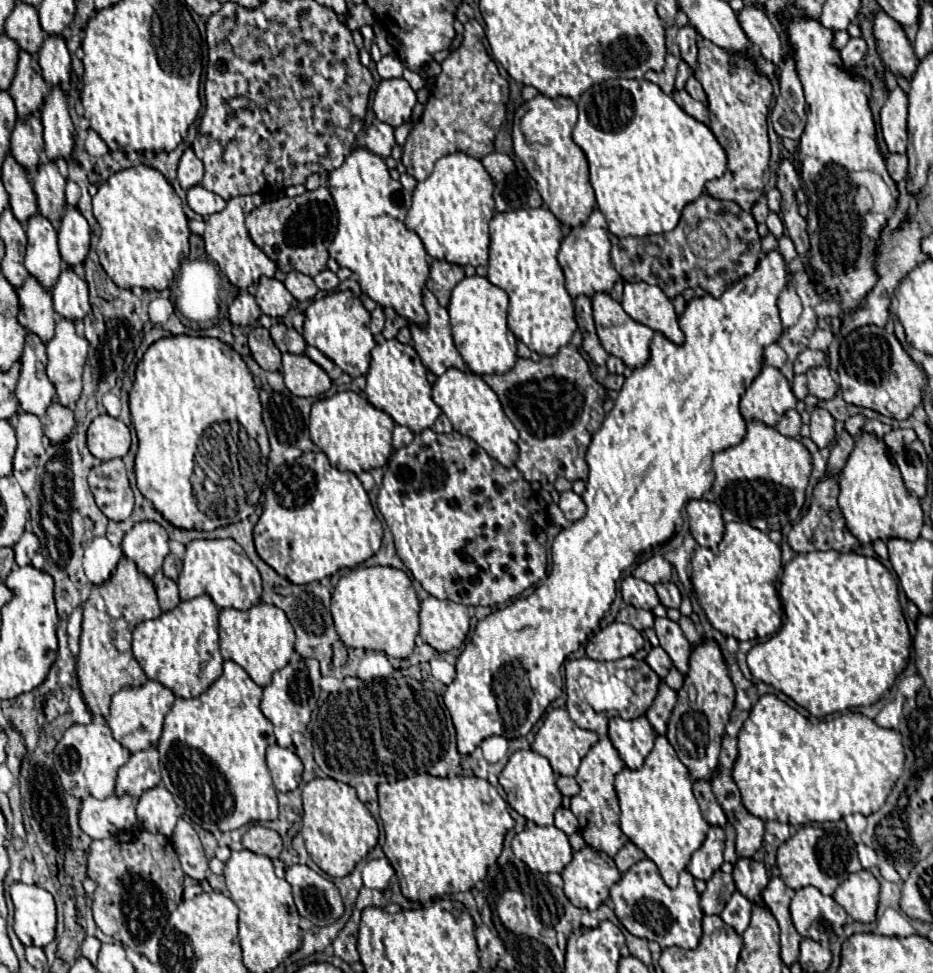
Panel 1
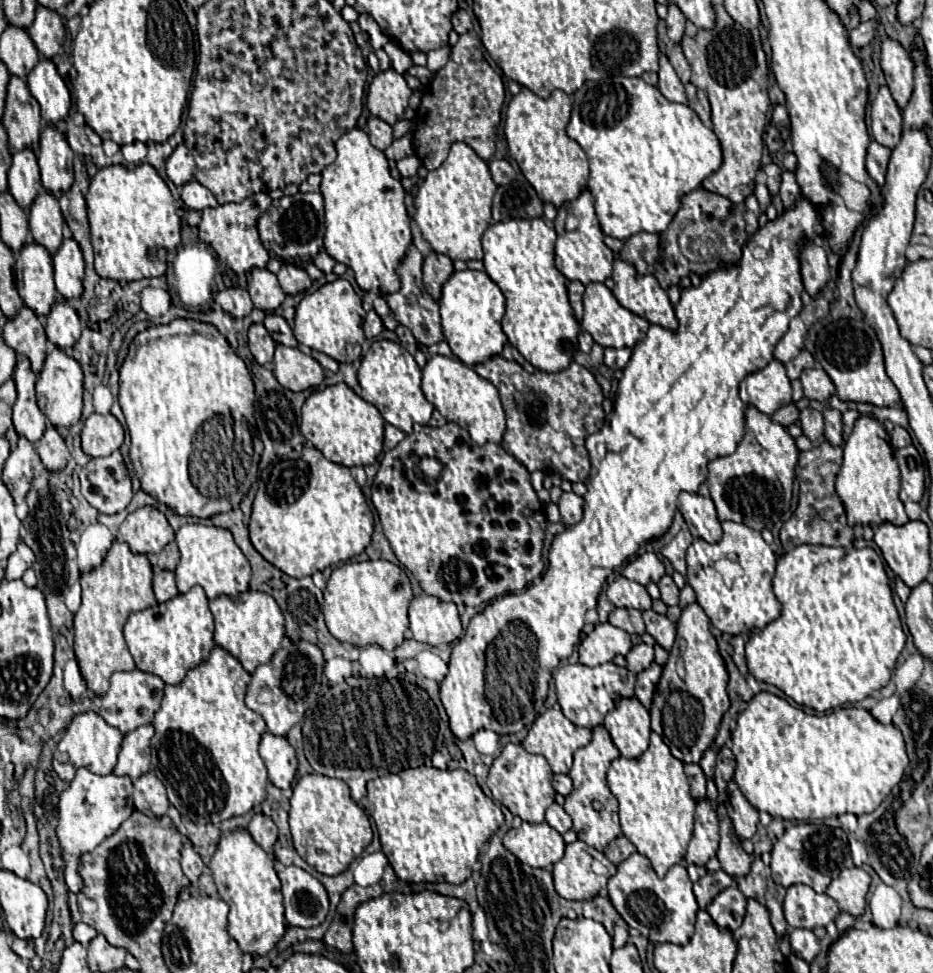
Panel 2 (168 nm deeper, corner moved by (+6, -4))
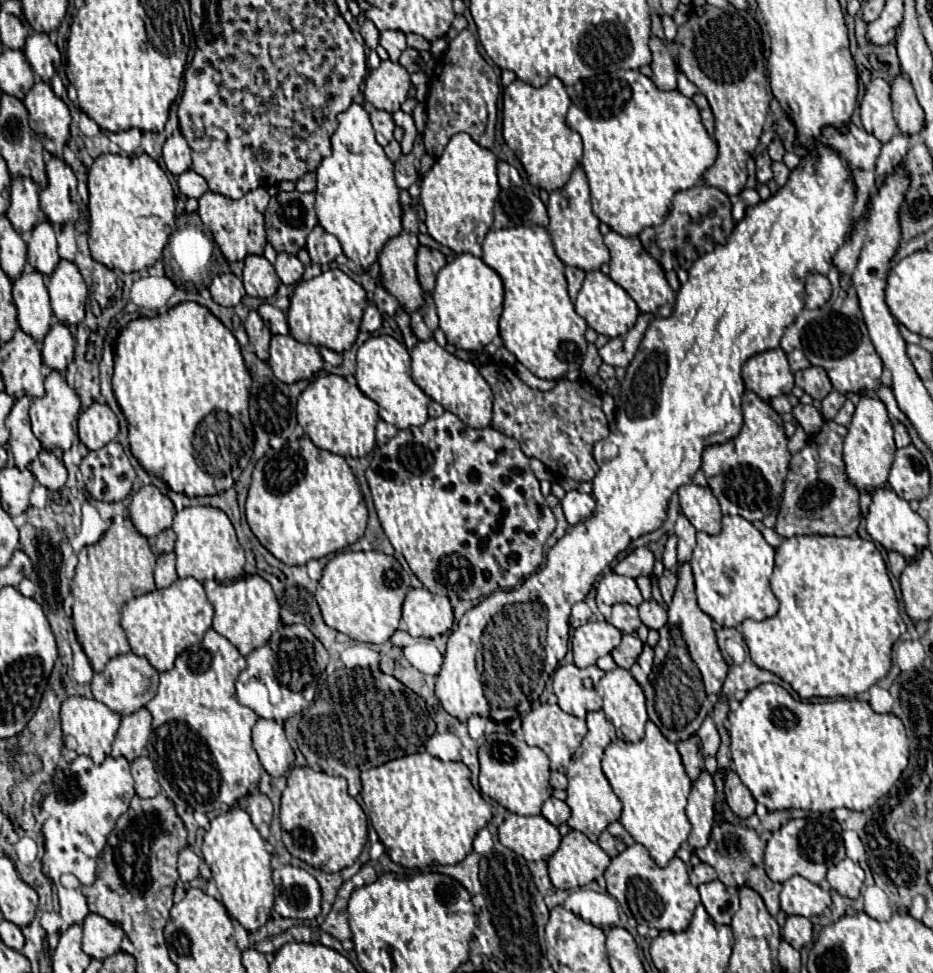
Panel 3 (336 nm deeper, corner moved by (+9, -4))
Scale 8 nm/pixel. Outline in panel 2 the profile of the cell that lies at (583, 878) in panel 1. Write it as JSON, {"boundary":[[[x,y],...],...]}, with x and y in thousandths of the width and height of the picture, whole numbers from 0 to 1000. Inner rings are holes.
{"boundary":[[[617,863],[615,867],[607,867],[607,878],[600,886],[594,888],[594,911],[596,917],[607,925],[635,925],[652,906],[652,902],[660,896],[660,890],[652,886],[652,882],[639,872]],[[637,884],[641,884],[650,896],[639,898],[635,894]]]}

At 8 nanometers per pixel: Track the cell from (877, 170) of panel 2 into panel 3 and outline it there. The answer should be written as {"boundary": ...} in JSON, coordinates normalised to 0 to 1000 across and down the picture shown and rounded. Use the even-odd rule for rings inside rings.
{"boundary":[[[908,127],[908,136],[899,136],[893,129],[882,132],[880,136],[882,144],[893,150],[912,171],[923,175],[938,175],[938,166],[944,154],[944,146],[927,136],[925,132],[919,132],[916,127]]]}

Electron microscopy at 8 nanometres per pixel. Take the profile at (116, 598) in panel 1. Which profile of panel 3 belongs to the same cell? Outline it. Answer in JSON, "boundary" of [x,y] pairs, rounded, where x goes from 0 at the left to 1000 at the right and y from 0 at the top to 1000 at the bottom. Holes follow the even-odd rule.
{"boundary":[[[132,532],[130,536],[121,536],[106,557],[91,561],[83,573],[85,578],[78,592],[80,602],[76,606],[80,617],[78,641],[100,689],[106,691],[123,672],[140,668],[134,647],[130,645],[130,627],[138,615],[166,606],[164,586],[168,571],[164,569],[160,555],[147,547],[140,532]]]}

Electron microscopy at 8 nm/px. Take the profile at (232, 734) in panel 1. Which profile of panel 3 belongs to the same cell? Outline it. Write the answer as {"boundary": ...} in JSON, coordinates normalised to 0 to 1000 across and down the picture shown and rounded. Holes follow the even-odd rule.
{"boundary":[[[224,645],[213,662],[190,674],[183,689],[173,691],[168,713],[158,724],[158,730],[164,734],[164,750],[158,763],[158,773],[170,795],[170,806],[185,826],[190,816],[190,820],[205,832],[213,832],[218,837],[230,835],[237,826],[250,828],[267,814],[269,806],[278,804],[280,785],[269,767],[269,748],[275,742],[275,734],[269,728],[258,726],[252,713],[252,697],[263,684],[263,674],[241,654]]]}

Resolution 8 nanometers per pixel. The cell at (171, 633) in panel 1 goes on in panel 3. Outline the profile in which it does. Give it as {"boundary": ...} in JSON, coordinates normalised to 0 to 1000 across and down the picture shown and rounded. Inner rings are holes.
{"boundary":[[[190,594],[183,602],[164,606],[140,615],[130,629],[130,643],[138,656],[140,668],[149,674],[155,674],[162,684],[170,691],[183,689],[188,676],[218,658],[218,652],[226,645],[228,623],[220,613],[218,600],[209,594]]]}

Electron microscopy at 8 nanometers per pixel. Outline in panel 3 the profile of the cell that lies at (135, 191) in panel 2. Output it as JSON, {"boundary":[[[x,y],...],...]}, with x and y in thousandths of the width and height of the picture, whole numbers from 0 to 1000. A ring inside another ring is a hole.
{"boundary":[[[155,156],[151,158],[143,158],[143,160],[134,160],[134,158],[108,158],[102,162],[98,175],[95,175],[95,220],[98,220],[98,234],[95,234],[95,255],[98,261],[104,269],[110,269],[115,275],[125,275],[130,280],[147,280],[147,277],[155,277],[160,273],[164,273],[170,265],[173,259],[181,247],[181,240],[188,232],[188,199],[185,199],[185,191],[179,183],[179,179],[173,175],[173,171]]]}

